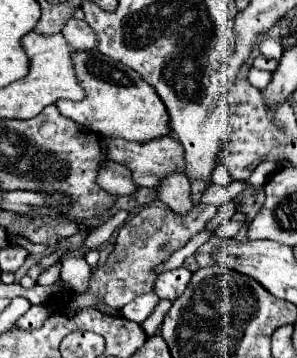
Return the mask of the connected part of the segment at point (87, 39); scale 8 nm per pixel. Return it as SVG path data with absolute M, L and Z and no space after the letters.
M70 17L64 23L62 35L64 35L64 39L68 41L68 45L72 49L80 49L80 51L96 49L96 35L94 35L94 31L84 21L80 21L76 17Z

